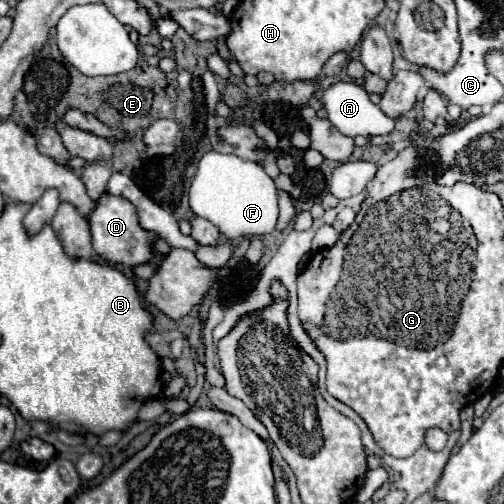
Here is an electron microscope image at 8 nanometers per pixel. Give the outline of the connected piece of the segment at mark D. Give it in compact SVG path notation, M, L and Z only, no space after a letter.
M103 192L89 214L89 226L93 234L93 248L99 256L103 256L109 264L117 268L135 268L141 264L147 264L153 258L153 246L159 238L157 232L145 230L139 224L137 208L123 196L111 196L109 192Z

